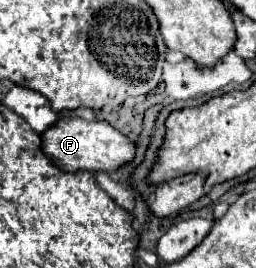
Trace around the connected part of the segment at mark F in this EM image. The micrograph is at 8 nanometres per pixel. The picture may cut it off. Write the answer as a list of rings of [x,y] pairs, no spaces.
[[[61,117],[59,123],[55,123],[49,131],[43,133],[43,149],[47,157],[53,161],[53,165],[69,173],[75,171],[115,173],[117,169],[129,165],[135,159],[135,143],[129,137],[125,137],[105,121],[85,121],[81,117],[73,119]]]

